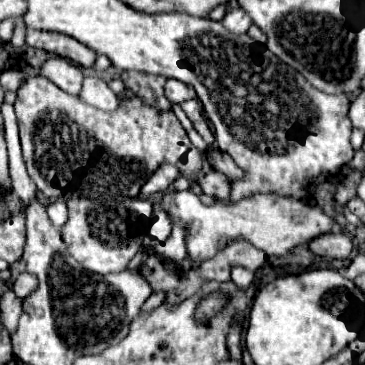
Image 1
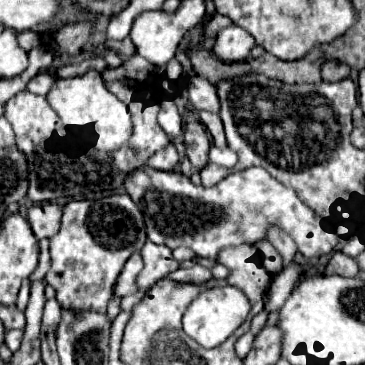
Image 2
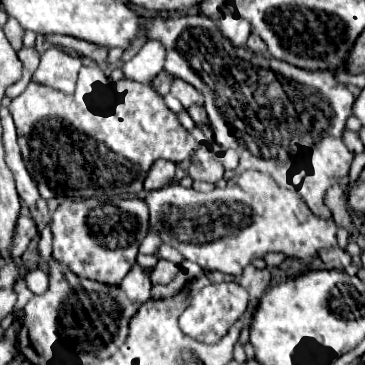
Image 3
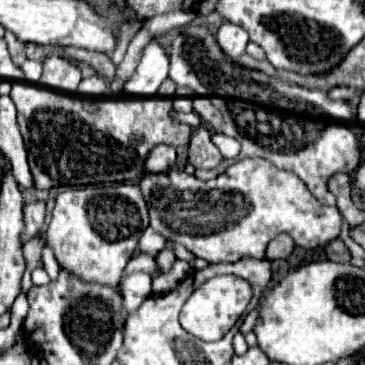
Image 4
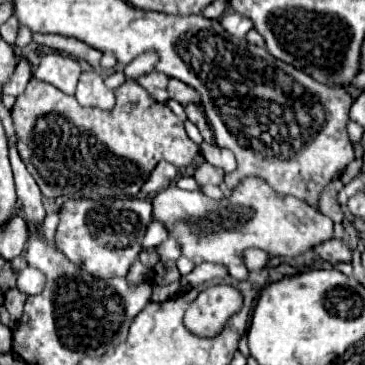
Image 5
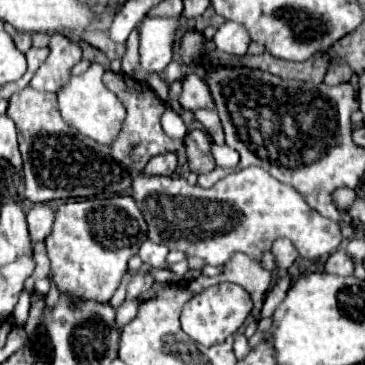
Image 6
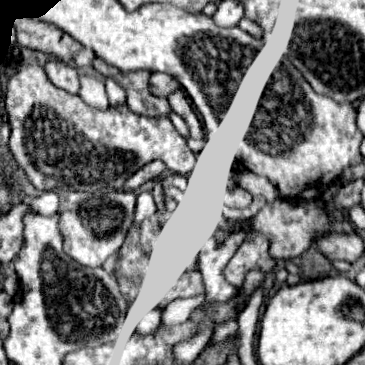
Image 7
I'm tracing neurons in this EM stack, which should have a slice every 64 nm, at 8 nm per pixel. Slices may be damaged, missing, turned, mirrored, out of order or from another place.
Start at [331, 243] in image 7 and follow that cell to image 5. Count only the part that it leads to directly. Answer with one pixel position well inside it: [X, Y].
[334, 251]

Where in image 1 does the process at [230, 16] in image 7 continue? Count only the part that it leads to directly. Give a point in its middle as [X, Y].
[237, 21]

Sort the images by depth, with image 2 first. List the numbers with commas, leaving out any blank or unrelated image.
2, 6, 4, 3, 5, 1, 7

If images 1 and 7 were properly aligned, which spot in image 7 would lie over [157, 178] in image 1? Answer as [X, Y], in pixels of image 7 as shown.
[143, 171]

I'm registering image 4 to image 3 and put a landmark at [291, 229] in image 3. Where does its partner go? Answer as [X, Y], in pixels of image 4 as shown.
[292, 218]

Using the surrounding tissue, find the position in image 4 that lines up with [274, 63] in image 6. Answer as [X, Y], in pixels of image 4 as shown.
[273, 74]

